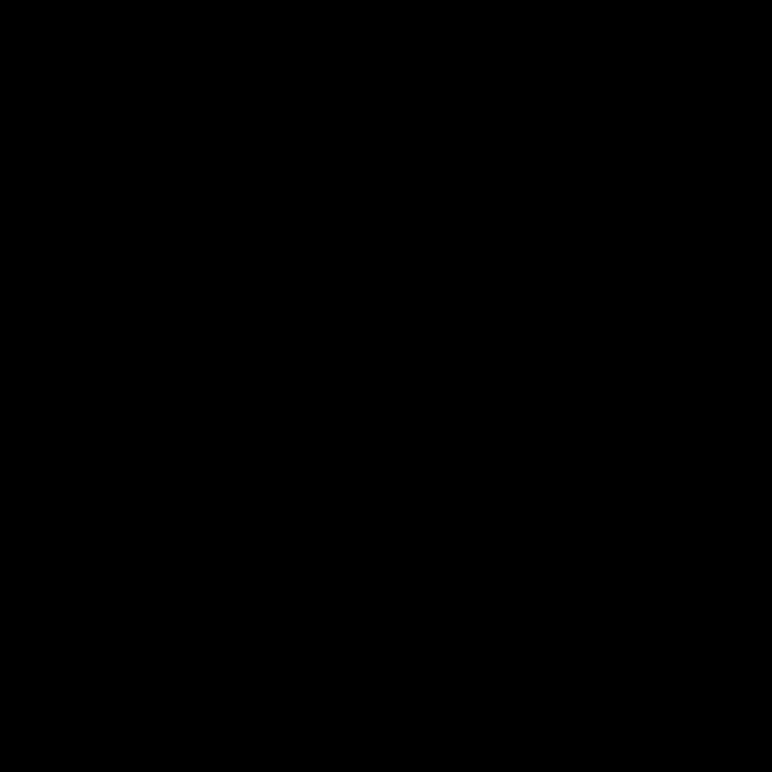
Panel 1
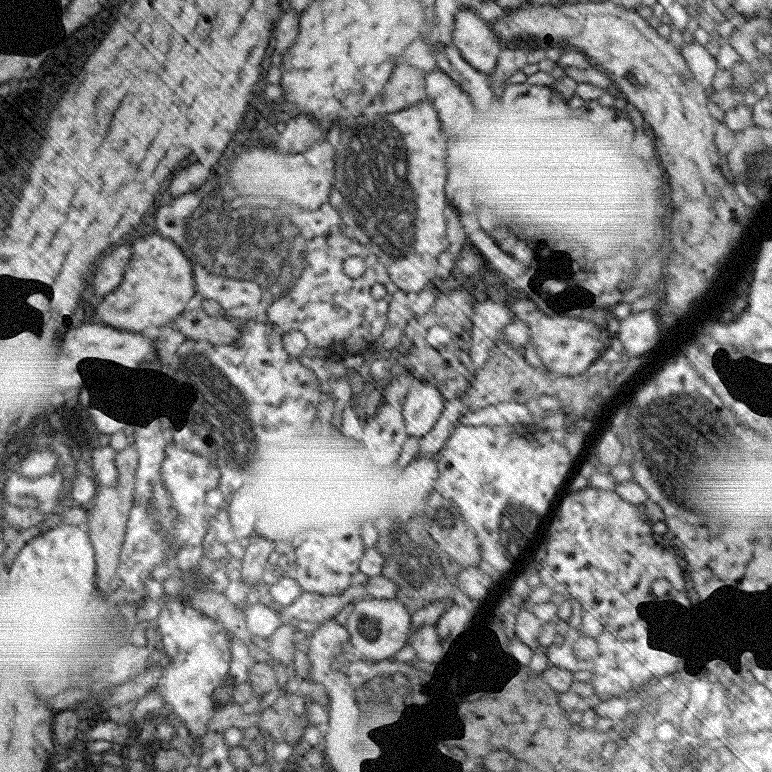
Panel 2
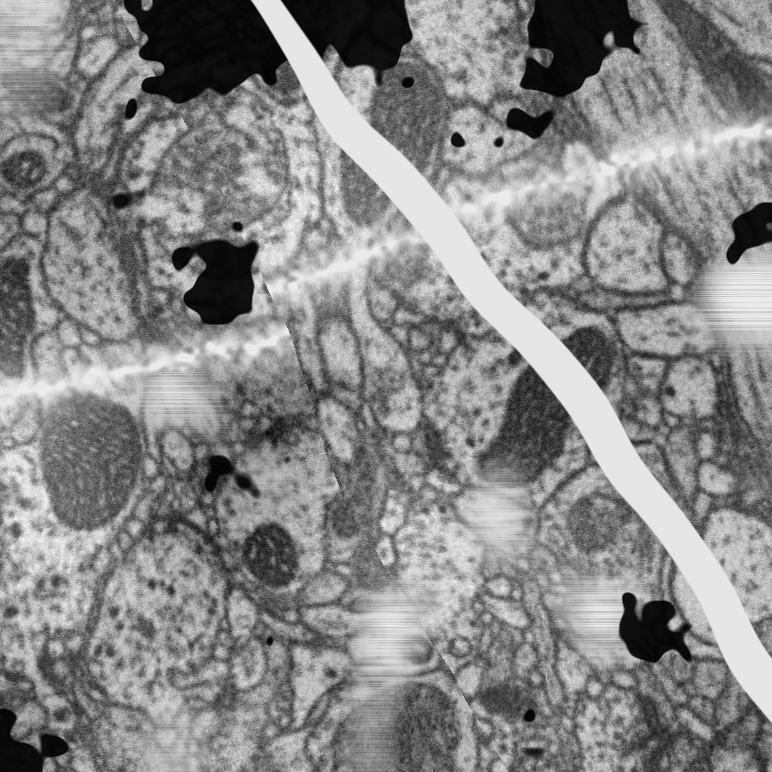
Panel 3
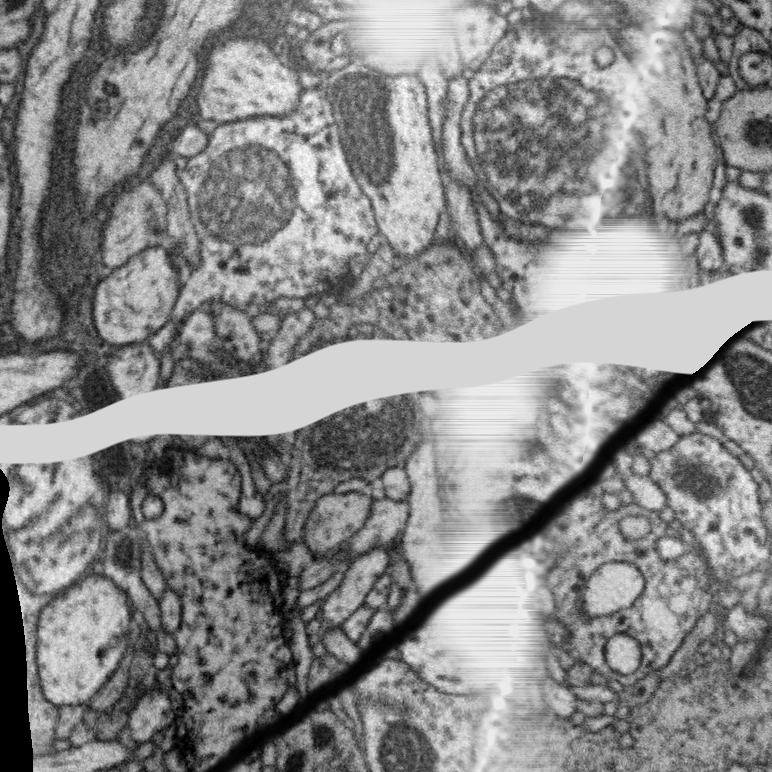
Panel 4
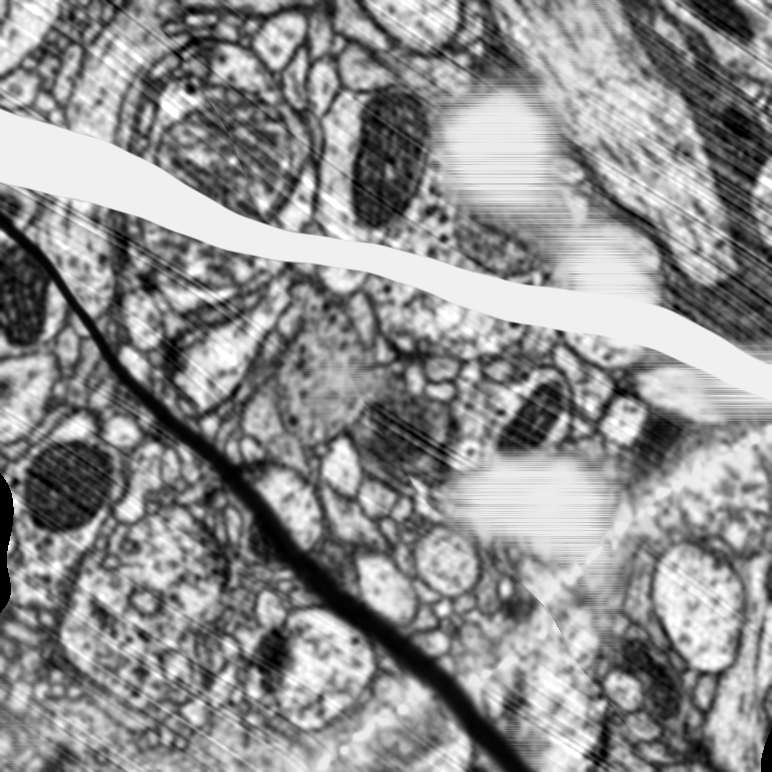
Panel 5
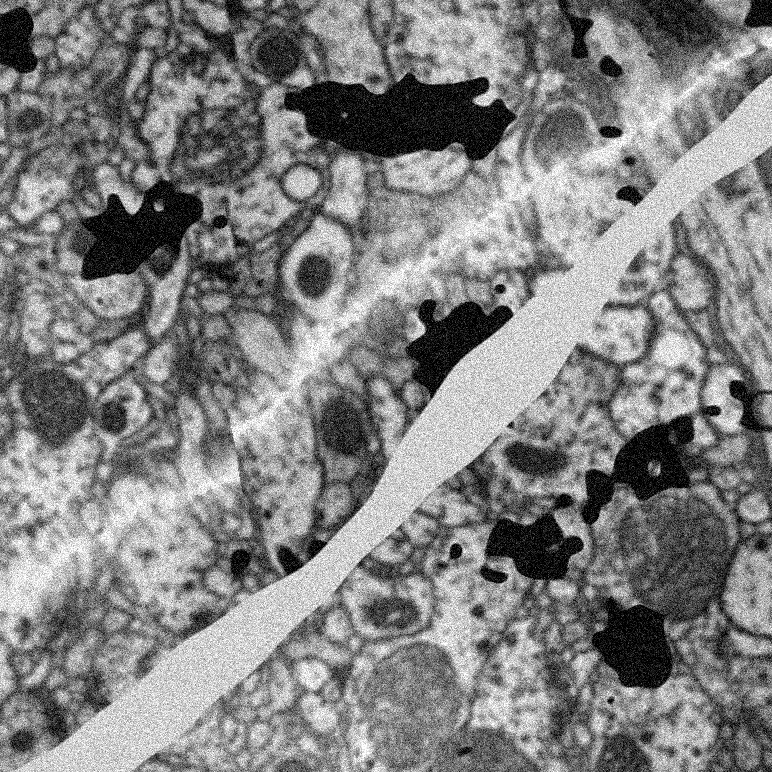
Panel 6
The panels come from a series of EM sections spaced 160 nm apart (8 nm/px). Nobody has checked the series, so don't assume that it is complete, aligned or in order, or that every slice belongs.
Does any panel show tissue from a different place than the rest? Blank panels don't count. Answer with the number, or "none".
none

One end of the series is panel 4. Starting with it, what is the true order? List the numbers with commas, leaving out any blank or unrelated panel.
4, 5, 2, 3, 6

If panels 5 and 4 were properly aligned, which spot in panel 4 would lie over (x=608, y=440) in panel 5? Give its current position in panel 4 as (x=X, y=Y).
(x=148, y=445)

